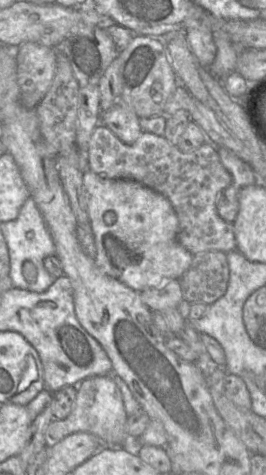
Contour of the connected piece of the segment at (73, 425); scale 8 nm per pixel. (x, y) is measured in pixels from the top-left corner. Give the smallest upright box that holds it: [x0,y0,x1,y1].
[46,375,144,454]

